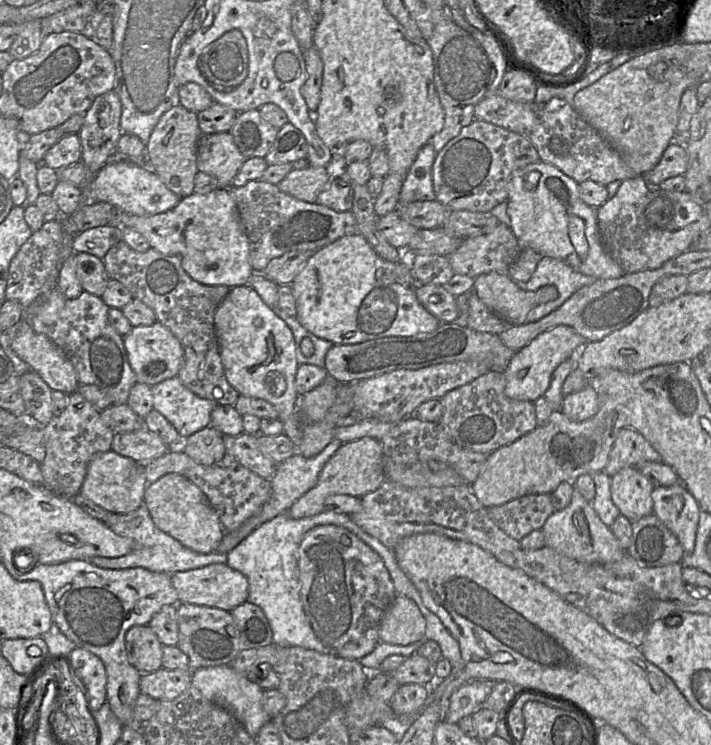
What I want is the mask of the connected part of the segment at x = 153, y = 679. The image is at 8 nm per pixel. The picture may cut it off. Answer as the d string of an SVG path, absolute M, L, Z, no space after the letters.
M165 668L142 673L139 681L141 693L156 700L174 700L190 687L191 674L191 671Z

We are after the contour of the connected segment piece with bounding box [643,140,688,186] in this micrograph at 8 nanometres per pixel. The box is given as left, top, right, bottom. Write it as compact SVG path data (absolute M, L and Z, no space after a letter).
M674 140L664 151L659 163L643 176L646 181L659 186L668 178L684 175L687 167L687 149L681 140Z

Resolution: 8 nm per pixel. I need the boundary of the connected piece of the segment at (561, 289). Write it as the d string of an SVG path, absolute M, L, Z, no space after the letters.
M542 256L528 281L515 282L518 287L525 291L537 291L541 287L553 285L558 290L558 297L552 301L534 306L526 317L526 323L539 321L559 308L580 288L591 285L595 281L594 277L577 272L559 259Z

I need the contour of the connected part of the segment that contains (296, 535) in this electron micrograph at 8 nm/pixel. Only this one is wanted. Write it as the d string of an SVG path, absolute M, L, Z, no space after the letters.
M322 511L316 515L301 519L293 519L286 513L281 513L258 526L234 549L227 553L226 564L230 568L241 572L248 579L249 590L247 602L259 606L264 612L270 624L273 643L275 645L282 647L297 646L320 653L334 654L334 650L324 646L316 637L305 615L300 598L298 549L304 536L318 525L336 525L343 527L375 550L384 561L393 581L396 594L404 595L412 599L426 620L426 630L421 640L405 646L380 641L372 652L361 658L361 665L369 673L380 671L380 665L387 656L398 654L407 658L415 653L427 640L434 640L439 644L442 657L449 660L453 667L461 665L462 657L459 642L444 626L440 618L425 606L419 590L400 568L394 550L384 545L377 538L367 534L351 520L348 514L332 511Z

